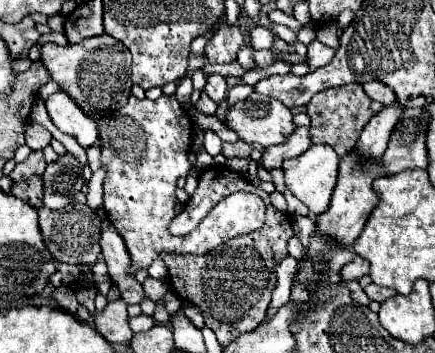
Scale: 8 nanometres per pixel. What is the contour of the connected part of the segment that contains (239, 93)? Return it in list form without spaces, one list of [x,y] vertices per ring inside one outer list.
[[[236,85],[236,87],[232,87],[232,89],[228,91],[228,97],[226,97],[228,107],[232,107],[232,103],[238,103],[240,99],[246,99],[252,91],[254,91],[254,89],[252,89],[250,85]]]

